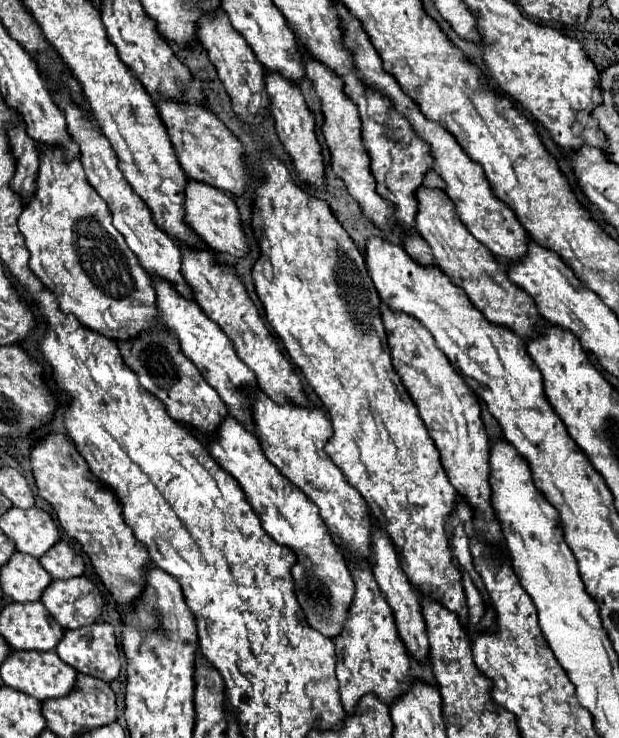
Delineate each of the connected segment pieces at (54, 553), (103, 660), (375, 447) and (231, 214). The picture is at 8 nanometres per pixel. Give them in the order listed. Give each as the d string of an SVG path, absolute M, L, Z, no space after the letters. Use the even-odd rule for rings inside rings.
M66 542L54 544L40 560L40 564L50 572L54 580L66 580L74 576L82 576L84 572L84 558L74 552L72 546Z
M96 622L90 626L78 628L78 630L66 630L62 636L62 642L56 646L56 652L74 670L88 674L88 676L94 676L94 678L100 678L104 682L116 680L120 670L122 670L114 626L106 624L106 622Z
M266 152L262 156L262 168L266 178L256 190L252 216L252 230L260 242L262 254L252 270L252 278L258 298L266 308L268 322L276 330L292 362L302 370L304 378L330 414L334 436L326 446L328 456L342 470L350 486L362 494L374 520L390 536L410 584L422 596L438 600L444 608L458 614L466 628L470 624L466 620L468 614L462 588L462 570L472 576L472 582L480 594L486 594L486 590L482 590L482 578L474 570L468 538L462 526L454 530L454 538L446 534L446 514L450 514L454 508L458 492L448 482L434 441L418 418L416 406L392 368L390 348L386 344L386 332L378 310L380 296L368 278L364 256L358 252L346 230L338 224L330 212L330 206L294 184L290 170L280 160Z
M190 180L188 186L186 186L186 222L188 226L216 252L220 254L230 254L230 256L236 256L236 258L242 258L250 252L248 248L248 240L246 240L246 234L244 234L244 228L242 228L242 222L240 222L240 212L236 208L236 202L230 194L222 192L222 190L216 190L208 184L202 184L202 182L196 182L196 180Z

